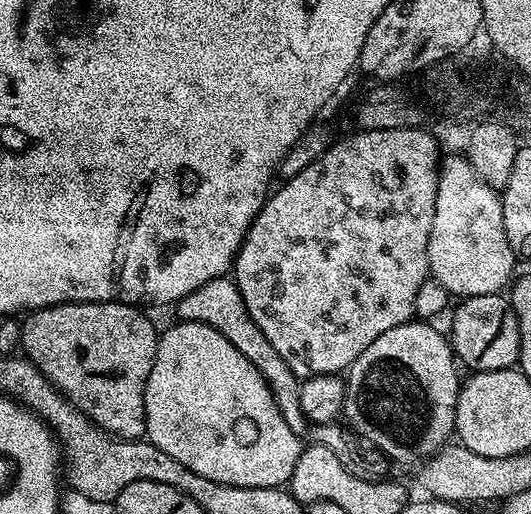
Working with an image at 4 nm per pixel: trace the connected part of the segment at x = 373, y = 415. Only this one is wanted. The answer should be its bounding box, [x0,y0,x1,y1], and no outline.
[342,320,461,463]

